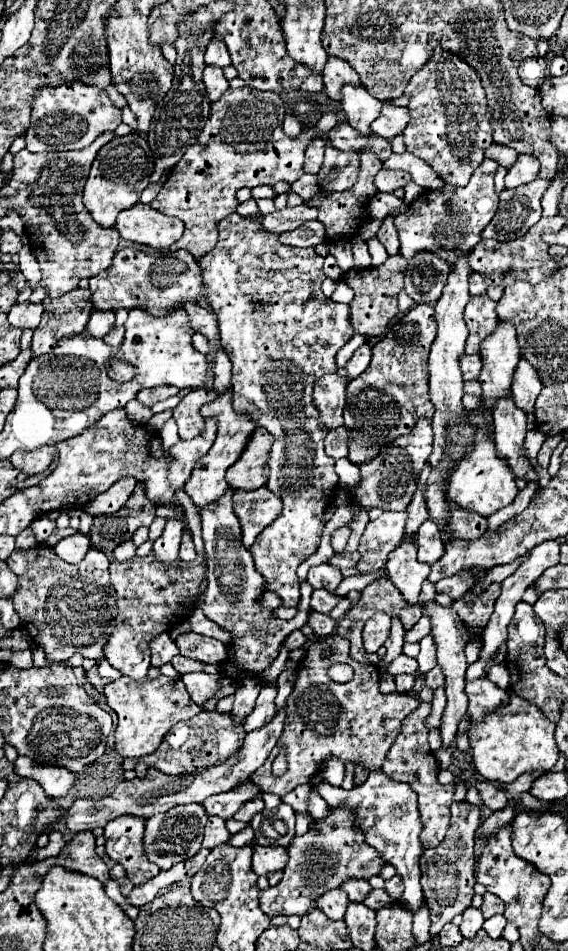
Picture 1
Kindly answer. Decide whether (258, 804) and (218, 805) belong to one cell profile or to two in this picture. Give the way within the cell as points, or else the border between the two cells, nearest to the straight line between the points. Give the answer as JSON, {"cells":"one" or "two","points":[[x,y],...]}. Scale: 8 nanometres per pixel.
{"cells":"two","points":[[233,817],[234,813],[244,803],[261,796]]}

